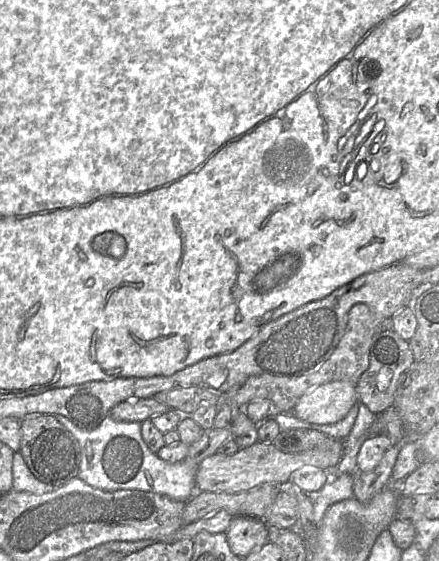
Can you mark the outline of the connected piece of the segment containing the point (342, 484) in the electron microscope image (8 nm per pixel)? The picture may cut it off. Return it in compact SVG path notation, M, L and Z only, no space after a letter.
M336 466L336 469L327 471L327 481L320 490L307 494L310 495L313 504L314 522L318 528L326 510L332 504L353 497L352 475L338 473Z

